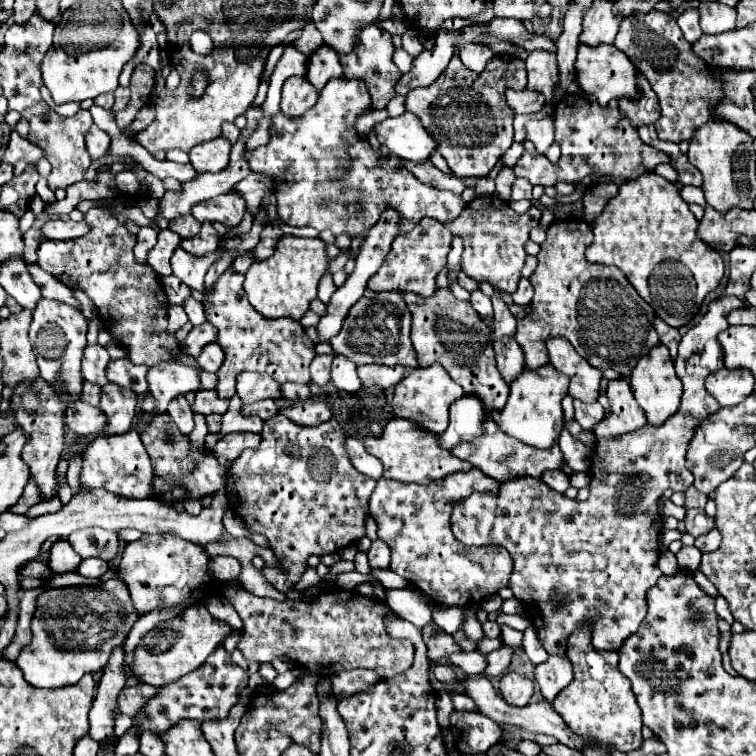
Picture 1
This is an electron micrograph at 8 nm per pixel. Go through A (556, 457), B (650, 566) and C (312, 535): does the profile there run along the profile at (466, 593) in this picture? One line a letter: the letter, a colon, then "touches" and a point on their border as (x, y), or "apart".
A: touches (486, 474)
B: touches (486, 544)
C: touches (370, 497)

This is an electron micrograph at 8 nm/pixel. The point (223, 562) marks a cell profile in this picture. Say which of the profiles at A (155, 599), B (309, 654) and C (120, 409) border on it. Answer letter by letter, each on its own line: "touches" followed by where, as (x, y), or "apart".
A: touches (210, 575)
B: touches (229, 582)
C: apart

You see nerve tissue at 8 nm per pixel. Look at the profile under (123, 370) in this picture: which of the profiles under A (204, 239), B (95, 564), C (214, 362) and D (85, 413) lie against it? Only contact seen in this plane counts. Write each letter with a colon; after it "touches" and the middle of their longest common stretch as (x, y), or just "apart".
A: apart
B: apart
C: apart
D: apart

